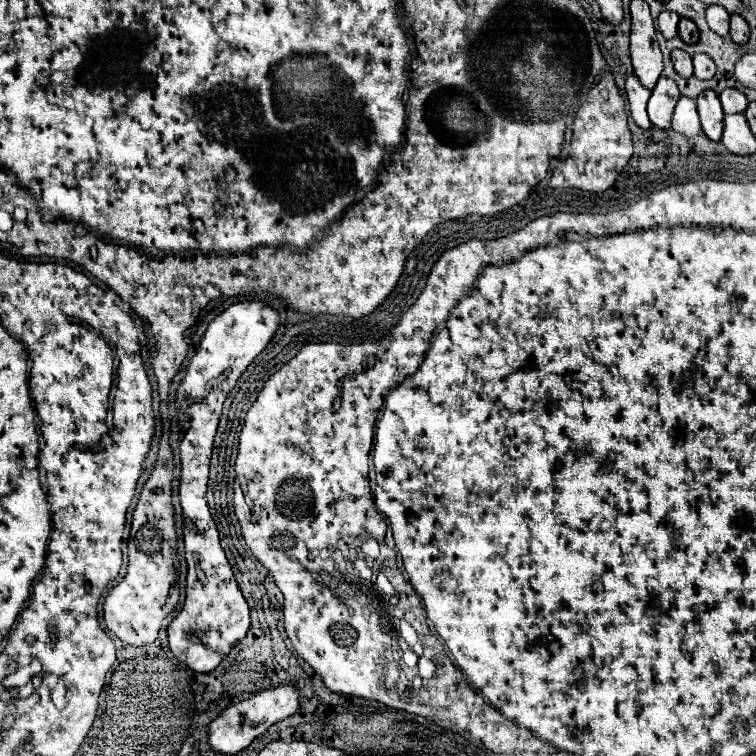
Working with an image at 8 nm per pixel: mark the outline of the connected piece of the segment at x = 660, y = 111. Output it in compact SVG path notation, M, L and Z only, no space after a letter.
M662 76L652 90L652 96L648 100L648 116L650 122L658 128L670 128L672 112L676 106L676 100L680 98L678 84L666 76Z

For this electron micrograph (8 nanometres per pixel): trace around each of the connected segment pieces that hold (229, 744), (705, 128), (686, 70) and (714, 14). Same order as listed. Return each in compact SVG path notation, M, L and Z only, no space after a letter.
M278 686L278 688L270 688L270 690L260 692L260 694L252 696L250 700L230 704L208 726L208 744L210 744L210 748L214 752L220 752L220 754L238 754L256 736L266 732L274 722L292 716L298 710L298 700L300 700L300 696L294 690L294 686Z
M704 90L698 96L698 114L700 114L700 122L702 122L702 132L718 142L722 138L722 130L724 130L724 112L722 112L722 104L718 100L718 94L714 90Z
M672 50L672 64L674 64L674 70L682 78L690 78L694 74L692 72L692 58L684 50Z
M712 4L706 8L706 20L708 20L708 26L722 38L728 36L728 22L730 22L730 14L726 12L726 8L718 6L718 4Z

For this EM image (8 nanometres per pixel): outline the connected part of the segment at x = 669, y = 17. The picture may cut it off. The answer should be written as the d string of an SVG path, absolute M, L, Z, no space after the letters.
M660 12L658 16L658 30L664 34L664 38L674 38L678 34L678 22L680 22L680 16L676 12Z

